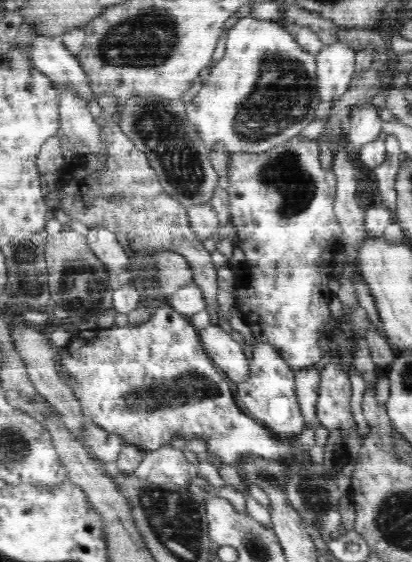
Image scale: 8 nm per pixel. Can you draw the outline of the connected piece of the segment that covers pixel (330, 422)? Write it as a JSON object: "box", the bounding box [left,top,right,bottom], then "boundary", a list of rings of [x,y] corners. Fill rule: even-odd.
{"box":[317,364,356,431],"boundary":[[[327,364],[321,371],[317,420],[330,431],[356,429],[351,412],[352,385],[339,364]]]}

